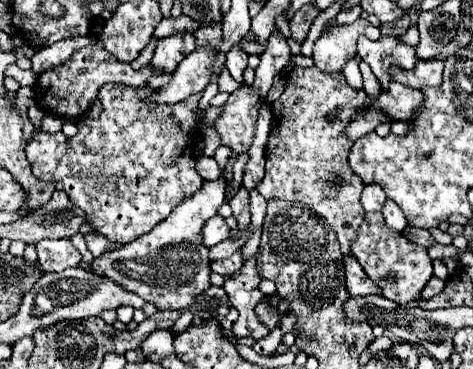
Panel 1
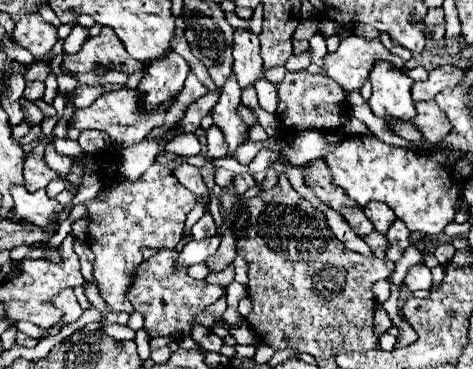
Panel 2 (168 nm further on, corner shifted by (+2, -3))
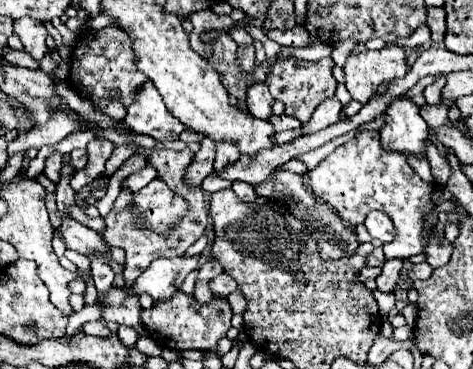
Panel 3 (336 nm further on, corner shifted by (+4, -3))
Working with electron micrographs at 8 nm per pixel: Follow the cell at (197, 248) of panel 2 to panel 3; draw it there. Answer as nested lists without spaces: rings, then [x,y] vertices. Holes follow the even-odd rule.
[[[176,256],[166,260],[158,258],[156,262],[152,262],[152,266],[148,266],[148,270],[144,270],[140,278],[136,278],[132,290],[136,294],[148,292],[154,300],[172,298],[174,292],[182,286],[186,274],[198,268],[198,260],[200,256]]]

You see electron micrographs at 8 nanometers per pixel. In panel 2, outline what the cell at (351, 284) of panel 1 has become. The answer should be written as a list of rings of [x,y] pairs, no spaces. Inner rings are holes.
[[[376,302],[376,310],[374,310],[374,324],[376,324],[376,330],[374,330],[374,334],[380,338],[390,326],[392,326],[392,322],[388,320],[388,316],[386,316],[386,312],[382,310],[382,304],[380,302]]]

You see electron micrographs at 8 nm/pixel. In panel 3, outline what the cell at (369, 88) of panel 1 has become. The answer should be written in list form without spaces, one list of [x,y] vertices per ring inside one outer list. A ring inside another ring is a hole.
[[[428,140],[428,160],[432,166],[432,176],[436,180],[436,184],[446,184],[450,174],[452,174],[452,166],[450,162],[438,152],[438,148],[434,146],[432,140]]]

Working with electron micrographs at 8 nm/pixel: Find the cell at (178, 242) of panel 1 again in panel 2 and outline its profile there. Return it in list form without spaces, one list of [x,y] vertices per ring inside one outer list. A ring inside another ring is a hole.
[[[160,248],[156,256],[138,266],[138,278],[134,280],[134,286],[130,286],[130,302],[134,310],[144,316],[144,328],[150,338],[172,334],[190,336],[192,328],[200,324],[196,322],[196,316],[226,296],[226,288],[208,284],[206,280],[194,280],[186,270],[178,270],[174,266],[174,258],[178,258],[178,250]]]

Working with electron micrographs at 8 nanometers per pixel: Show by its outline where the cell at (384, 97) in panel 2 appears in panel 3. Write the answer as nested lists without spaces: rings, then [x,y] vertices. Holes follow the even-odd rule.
[[[396,96],[384,110],[384,126],[380,136],[386,150],[426,156],[424,140],[430,138],[428,124],[418,114],[418,106],[406,96]]]

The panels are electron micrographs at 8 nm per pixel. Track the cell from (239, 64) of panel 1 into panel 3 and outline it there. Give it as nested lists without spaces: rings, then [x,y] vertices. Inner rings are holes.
[[[220,142],[218,150],[216,150],[216,160],[214,160],[214,170],[222,170],[224,166],[232,164],[234,160],[240,158],[240,150],[236,150],[236,146],[232,146],[230,142]]]

